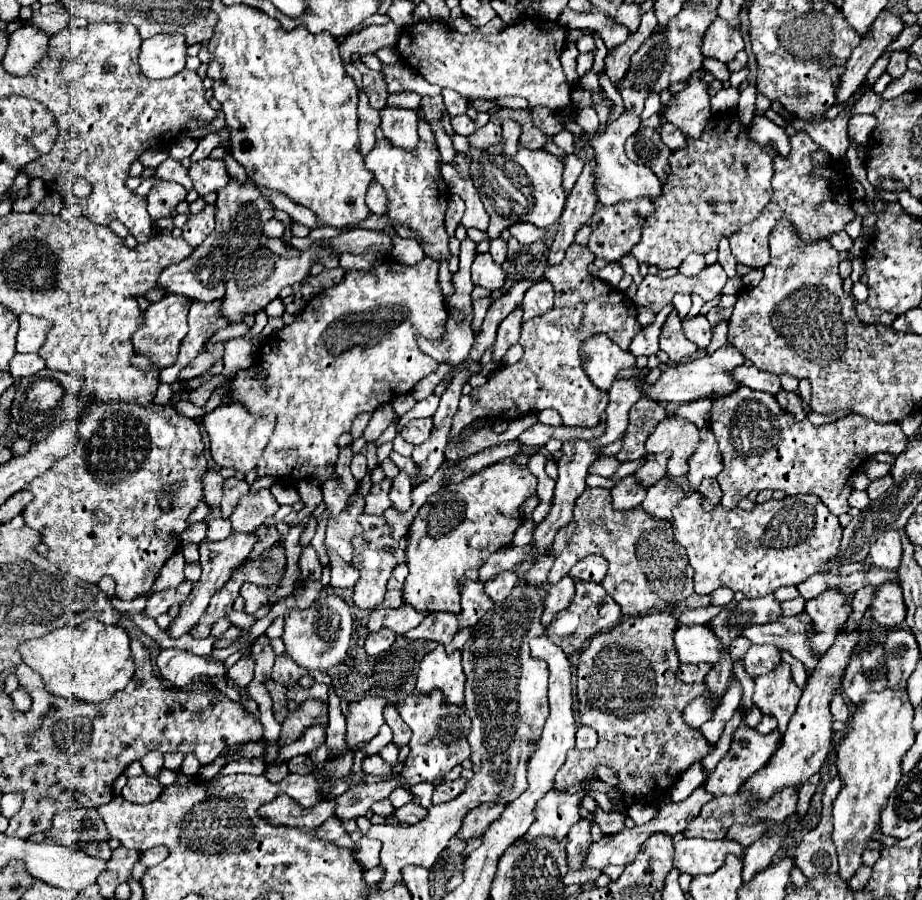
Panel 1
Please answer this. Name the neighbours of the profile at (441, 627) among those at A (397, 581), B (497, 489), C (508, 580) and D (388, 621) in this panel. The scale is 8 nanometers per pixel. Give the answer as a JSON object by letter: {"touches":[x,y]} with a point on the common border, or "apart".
{"A":"apart","B":{"touches":[444,611]},"C":"apart","D":{"touches":[417,625]}}

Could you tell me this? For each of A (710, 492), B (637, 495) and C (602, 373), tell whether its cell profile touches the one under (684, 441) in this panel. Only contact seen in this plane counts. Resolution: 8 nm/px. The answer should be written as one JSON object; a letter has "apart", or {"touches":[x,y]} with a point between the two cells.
{"A":"apart","B":"apart","C":"apart"}

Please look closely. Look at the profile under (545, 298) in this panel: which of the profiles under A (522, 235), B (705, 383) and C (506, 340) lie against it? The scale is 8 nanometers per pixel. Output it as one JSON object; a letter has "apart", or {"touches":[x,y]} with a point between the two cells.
{"A":"apart","B":"apart","C":{"touches":[521,314]}}

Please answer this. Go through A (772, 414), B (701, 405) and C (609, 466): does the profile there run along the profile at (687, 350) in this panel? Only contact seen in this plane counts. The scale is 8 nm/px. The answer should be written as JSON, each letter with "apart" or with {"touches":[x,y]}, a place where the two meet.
{"A":"apart","B":"apart","C":"apart"}

